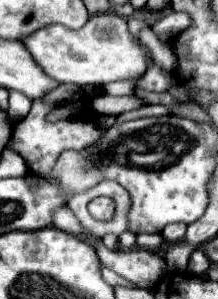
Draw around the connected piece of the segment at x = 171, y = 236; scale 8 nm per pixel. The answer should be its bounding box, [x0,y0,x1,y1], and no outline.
[161,224,187,244]

